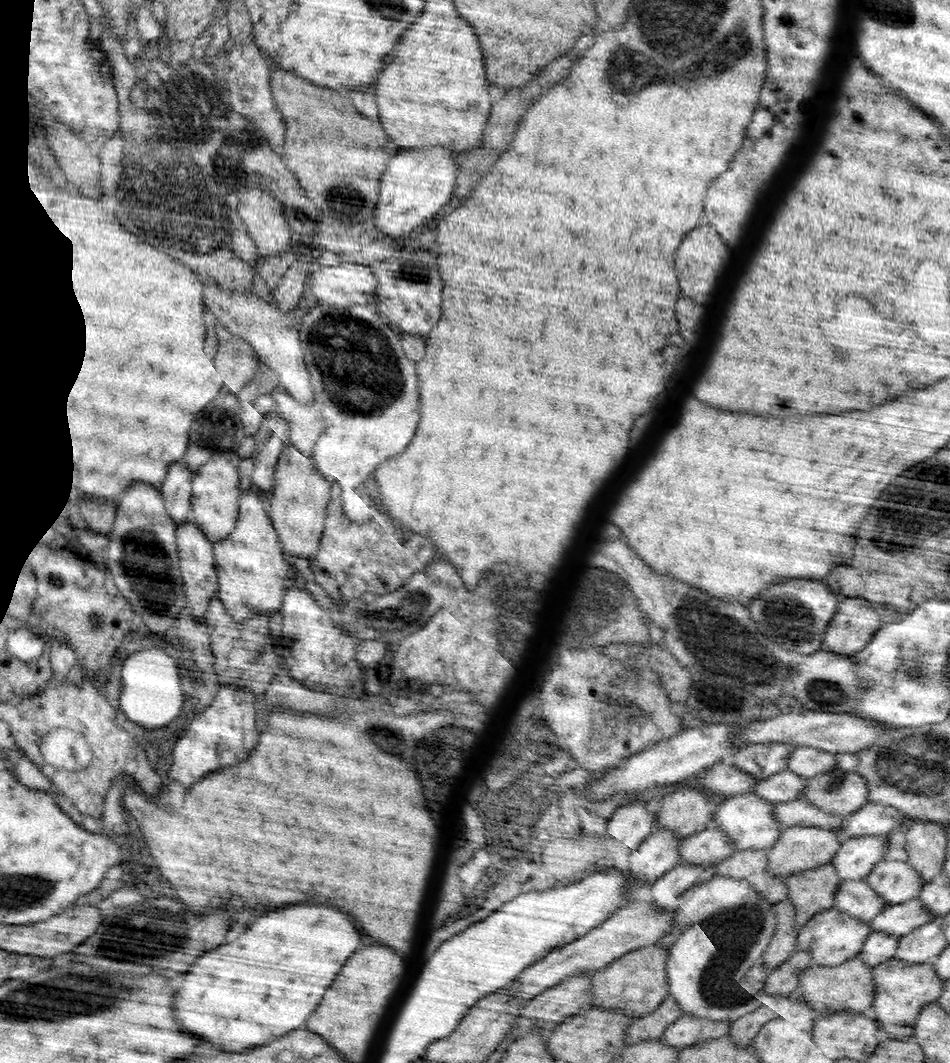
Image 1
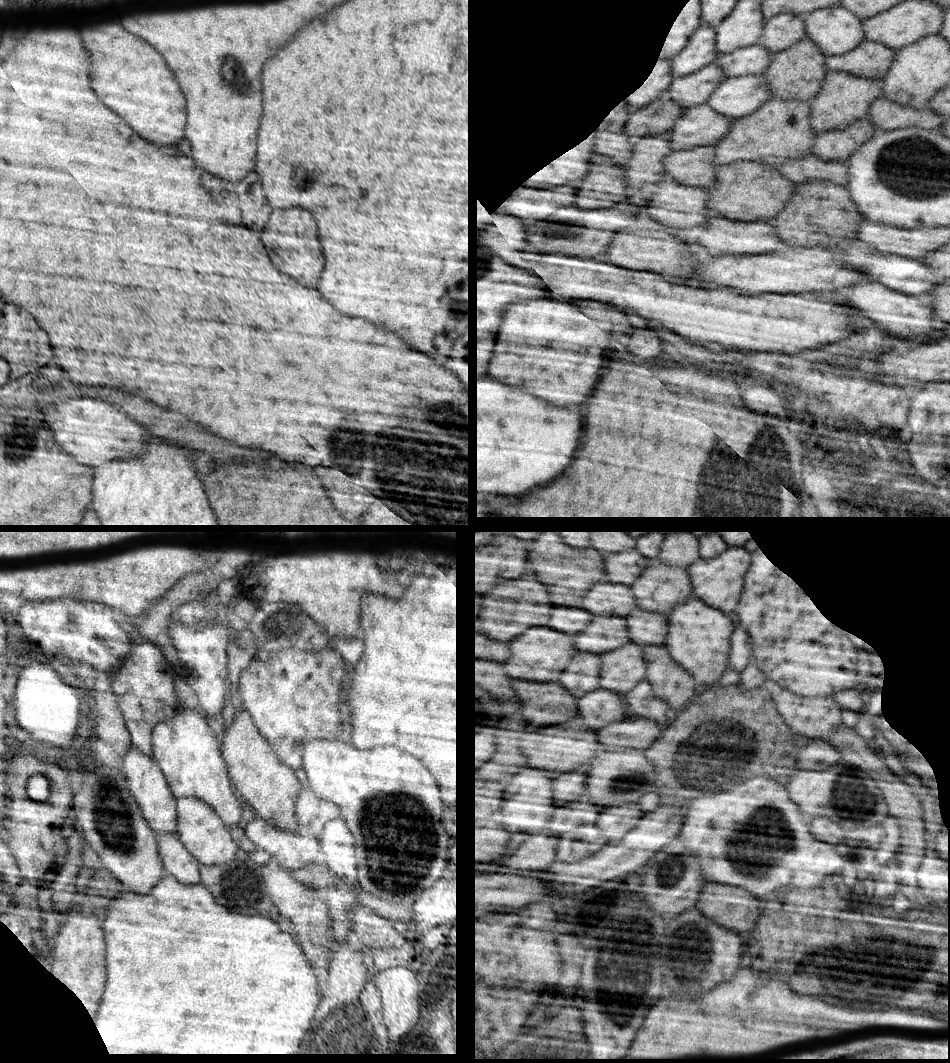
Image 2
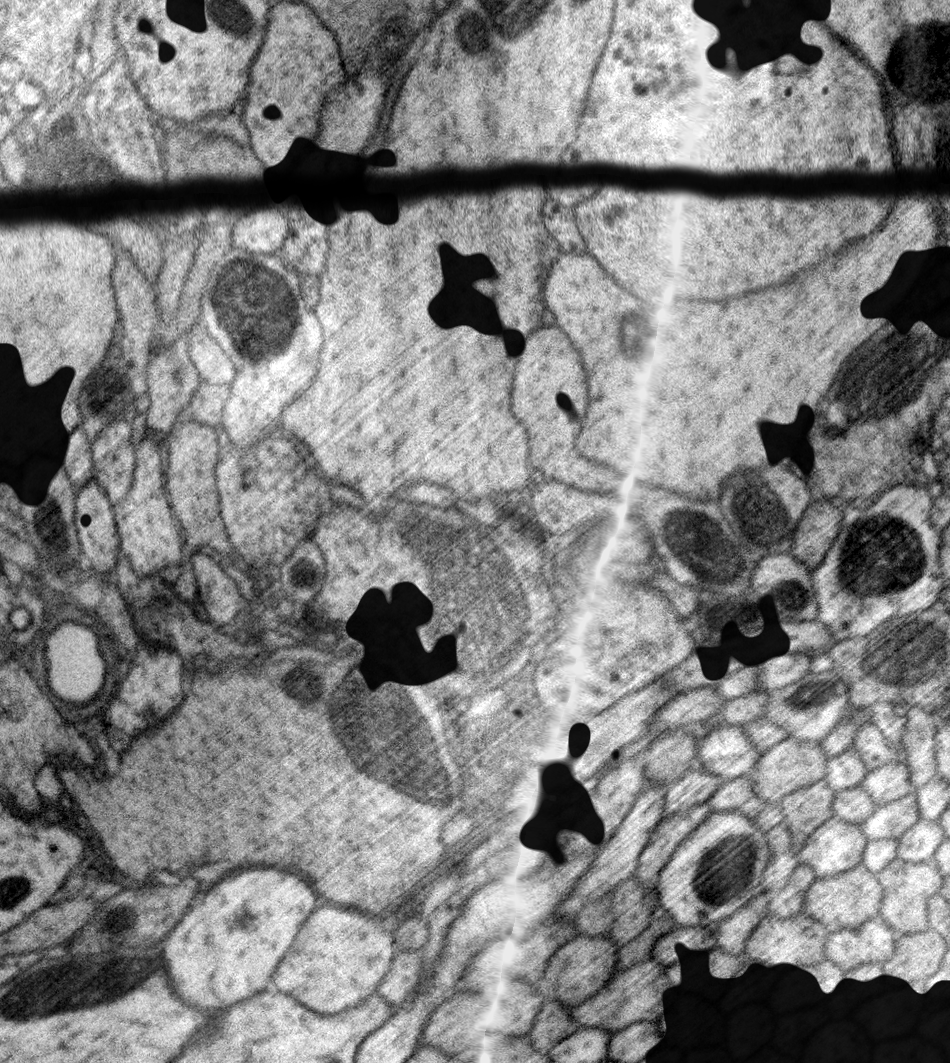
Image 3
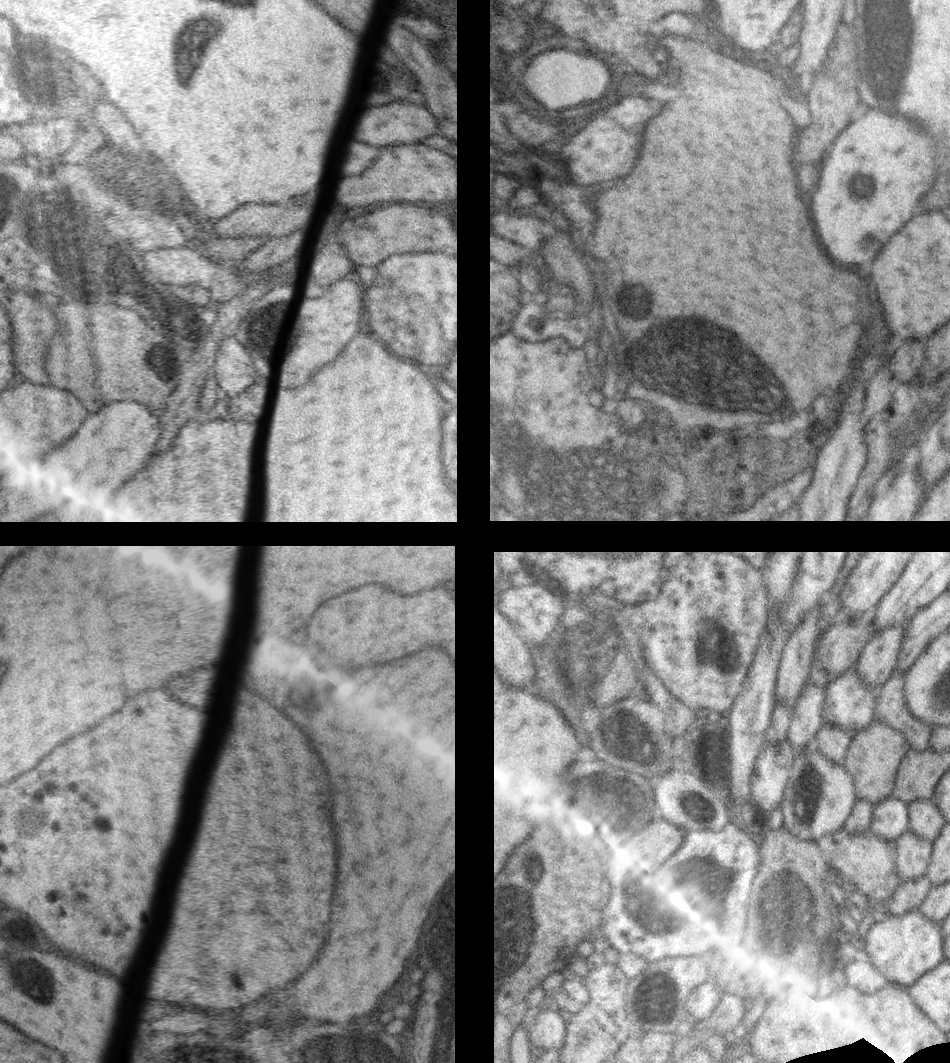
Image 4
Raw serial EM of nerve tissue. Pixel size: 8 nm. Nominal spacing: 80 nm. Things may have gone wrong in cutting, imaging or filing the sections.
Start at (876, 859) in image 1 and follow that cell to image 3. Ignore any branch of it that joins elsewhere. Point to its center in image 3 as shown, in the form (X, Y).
(847, 771)

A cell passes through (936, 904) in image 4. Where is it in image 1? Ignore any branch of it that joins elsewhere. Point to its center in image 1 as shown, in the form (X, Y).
(939, 897)

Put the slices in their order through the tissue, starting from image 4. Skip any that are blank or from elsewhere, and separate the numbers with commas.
4, 3, 2, 1

